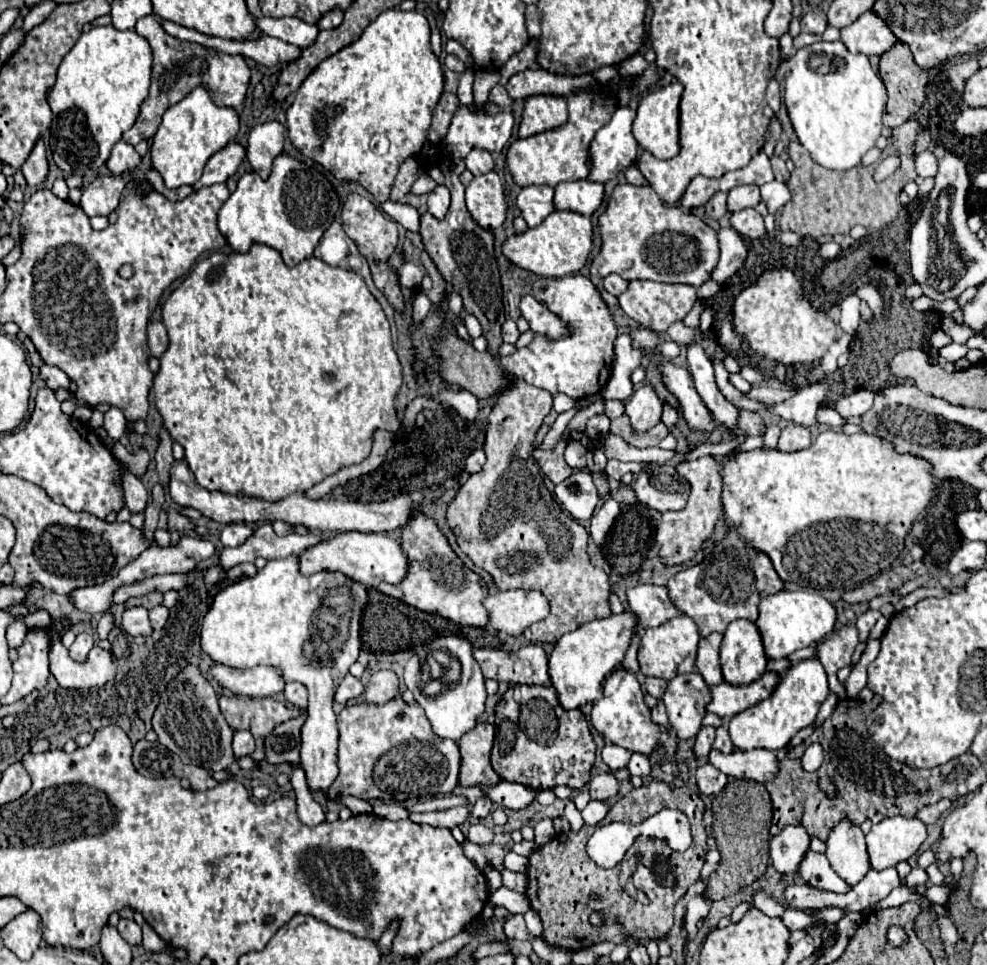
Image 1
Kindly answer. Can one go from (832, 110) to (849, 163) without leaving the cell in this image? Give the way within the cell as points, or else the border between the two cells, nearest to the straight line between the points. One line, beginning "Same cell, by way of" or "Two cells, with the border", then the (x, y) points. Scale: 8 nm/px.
Same cell, by way of (840, 137)

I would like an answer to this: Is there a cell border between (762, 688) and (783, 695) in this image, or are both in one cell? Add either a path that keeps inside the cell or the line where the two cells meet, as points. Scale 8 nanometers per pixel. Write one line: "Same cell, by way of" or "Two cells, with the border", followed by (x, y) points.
Two cells, with the border (734, 716), (768, 699), (779, 684), (781, 676)

